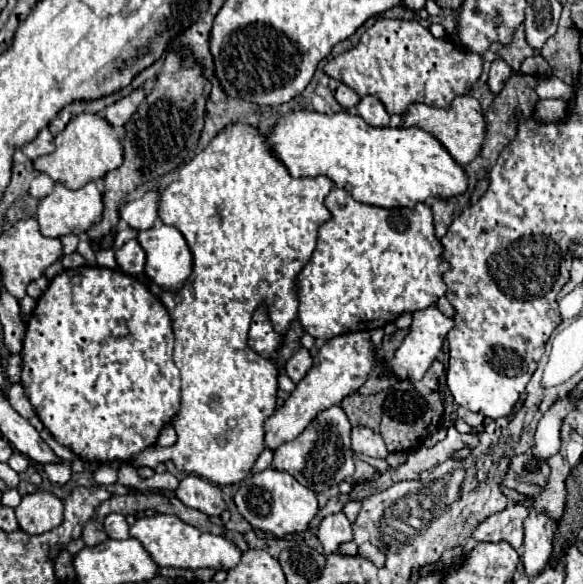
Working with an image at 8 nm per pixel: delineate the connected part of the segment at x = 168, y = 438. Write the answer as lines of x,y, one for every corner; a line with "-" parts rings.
169,424
169,426
165,426
163,430
161,430
161,434
159,434
159,438
157,438
157,444
159,446
173,446
177,442
177,434
175,434
175,428

